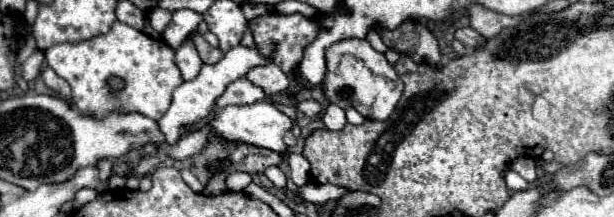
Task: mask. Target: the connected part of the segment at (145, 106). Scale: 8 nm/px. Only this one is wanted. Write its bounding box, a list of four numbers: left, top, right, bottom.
[45,22,183,120]

